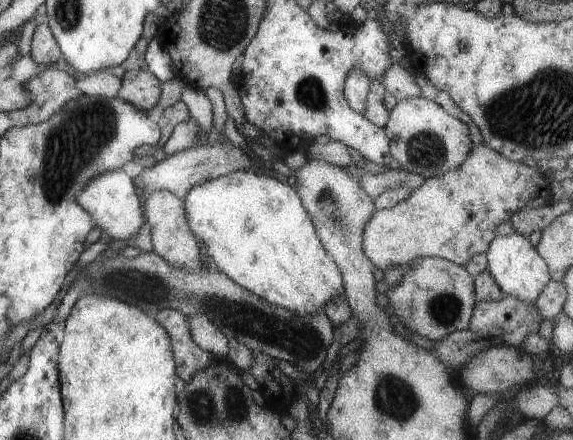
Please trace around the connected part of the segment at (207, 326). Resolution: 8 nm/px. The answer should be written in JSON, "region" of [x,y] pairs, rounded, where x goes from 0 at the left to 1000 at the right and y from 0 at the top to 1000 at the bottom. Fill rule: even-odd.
{"region":[[[344,711],[330,723],[330,743],[339,777],[380,811],[394,811],[398,805],[396,764],[360,716]]]}

